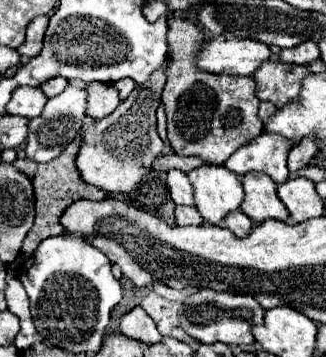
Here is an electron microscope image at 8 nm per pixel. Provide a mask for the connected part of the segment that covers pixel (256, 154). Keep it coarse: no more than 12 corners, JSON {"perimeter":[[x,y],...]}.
{"perimeter":[[262,133],[230,155],[224,167],[240,177],[270,175],[280,185],[290,175],[286,139]]}

